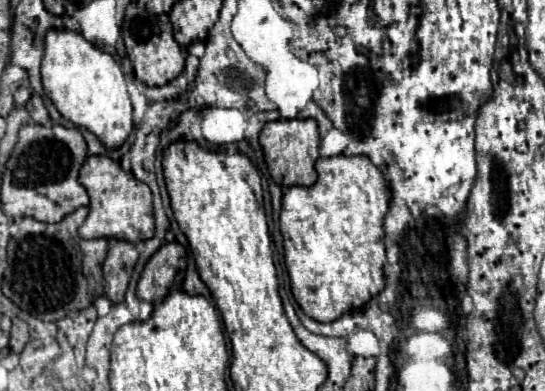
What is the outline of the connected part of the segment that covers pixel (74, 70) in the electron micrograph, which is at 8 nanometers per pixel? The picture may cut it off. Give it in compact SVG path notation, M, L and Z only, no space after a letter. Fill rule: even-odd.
M50 28L44 44L42 86L58 112L66 120L94 132L106 148L122 146L132 132L134 122L126 78L118 60L96 44L90 44L80 32L68 28Z

